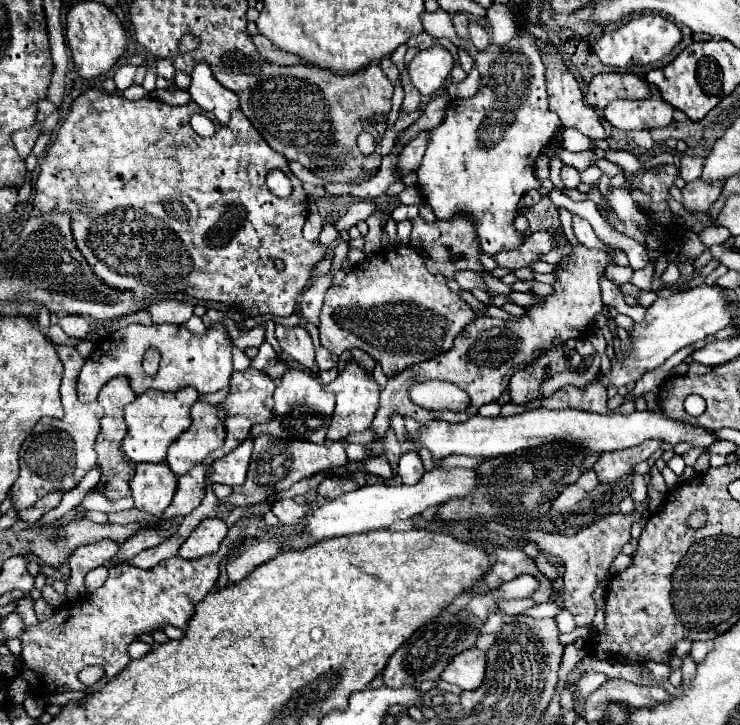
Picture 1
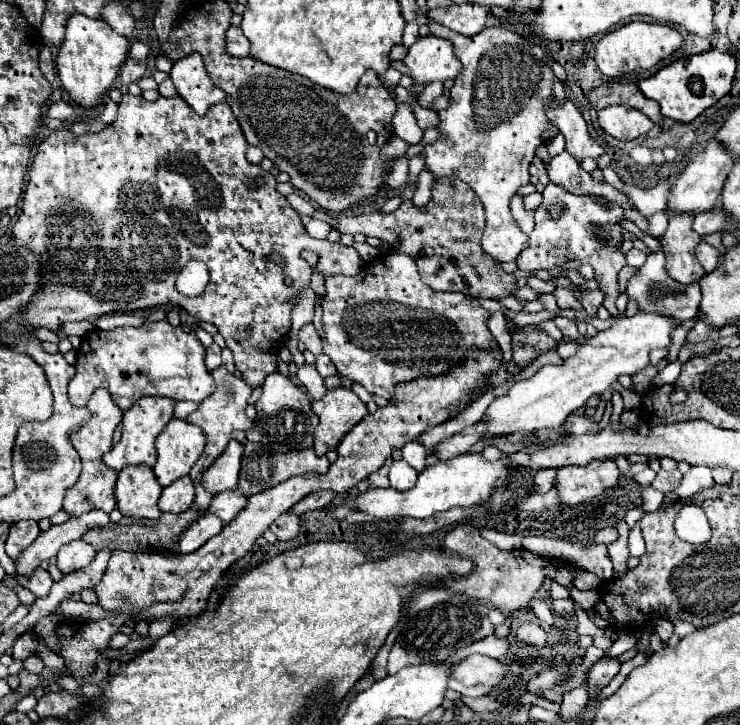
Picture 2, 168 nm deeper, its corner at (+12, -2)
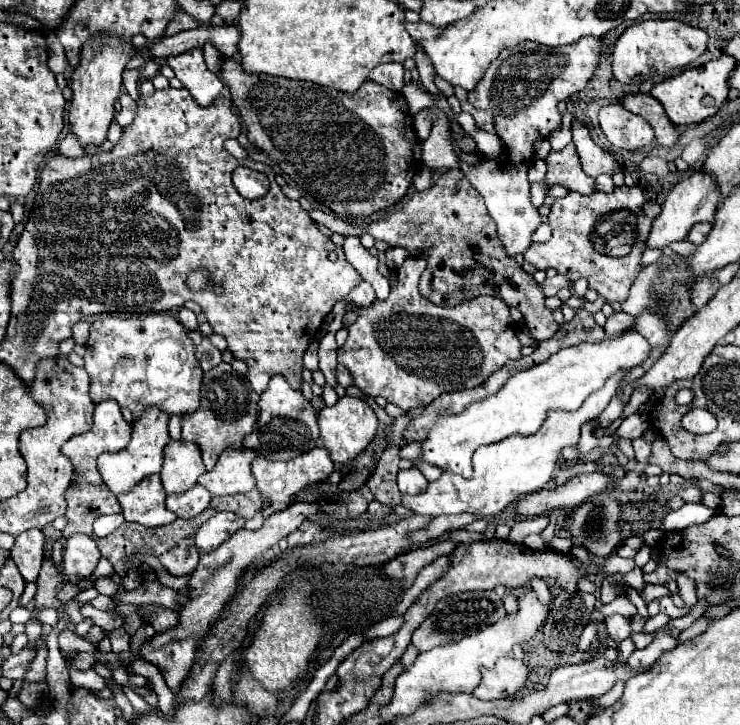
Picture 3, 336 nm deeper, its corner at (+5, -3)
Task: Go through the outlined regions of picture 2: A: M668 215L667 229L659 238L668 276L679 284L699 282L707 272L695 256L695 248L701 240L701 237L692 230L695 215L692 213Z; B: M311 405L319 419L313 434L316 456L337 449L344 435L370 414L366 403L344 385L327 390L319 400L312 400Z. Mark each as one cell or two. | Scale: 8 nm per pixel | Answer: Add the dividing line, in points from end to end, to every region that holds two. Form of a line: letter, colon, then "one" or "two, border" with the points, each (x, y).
A: one
B: one

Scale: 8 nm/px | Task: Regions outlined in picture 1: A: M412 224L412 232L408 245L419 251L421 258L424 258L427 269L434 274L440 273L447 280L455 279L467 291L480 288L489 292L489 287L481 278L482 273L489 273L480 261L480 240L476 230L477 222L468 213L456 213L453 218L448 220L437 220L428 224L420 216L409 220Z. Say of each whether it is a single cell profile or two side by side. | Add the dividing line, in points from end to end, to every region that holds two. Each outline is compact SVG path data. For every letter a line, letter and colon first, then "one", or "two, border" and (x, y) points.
A: two, border (480, 275), (474, 271), (459, 270), (455, 274), (455, 278)

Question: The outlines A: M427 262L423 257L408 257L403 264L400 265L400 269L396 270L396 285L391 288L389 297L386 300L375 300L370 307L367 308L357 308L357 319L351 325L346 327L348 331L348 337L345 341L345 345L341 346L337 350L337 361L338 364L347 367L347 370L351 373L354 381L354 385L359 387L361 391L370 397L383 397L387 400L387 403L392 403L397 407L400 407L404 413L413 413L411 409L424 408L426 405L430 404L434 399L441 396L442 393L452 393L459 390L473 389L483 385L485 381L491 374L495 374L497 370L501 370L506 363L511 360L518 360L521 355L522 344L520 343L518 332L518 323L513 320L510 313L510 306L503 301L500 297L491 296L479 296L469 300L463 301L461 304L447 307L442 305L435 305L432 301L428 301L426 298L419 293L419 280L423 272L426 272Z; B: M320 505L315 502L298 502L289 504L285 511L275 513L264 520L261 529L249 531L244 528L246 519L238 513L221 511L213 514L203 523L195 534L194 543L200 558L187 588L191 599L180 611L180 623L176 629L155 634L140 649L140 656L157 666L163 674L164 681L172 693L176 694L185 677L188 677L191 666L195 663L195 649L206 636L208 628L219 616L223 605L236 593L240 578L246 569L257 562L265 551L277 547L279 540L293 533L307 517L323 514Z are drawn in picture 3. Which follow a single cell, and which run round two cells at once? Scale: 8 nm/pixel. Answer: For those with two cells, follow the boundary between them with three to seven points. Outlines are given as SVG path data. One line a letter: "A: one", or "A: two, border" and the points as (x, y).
A: one
B: two, border (243, 528), (237, 530), (216, 548), (200, 554)

